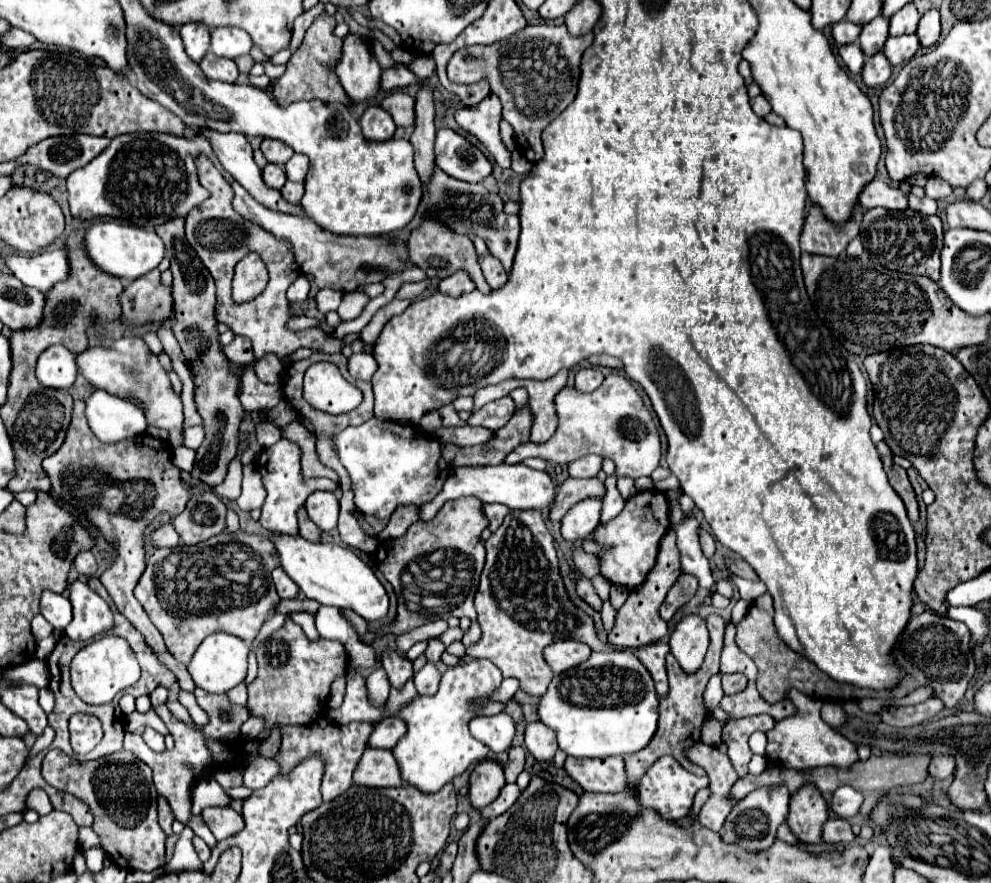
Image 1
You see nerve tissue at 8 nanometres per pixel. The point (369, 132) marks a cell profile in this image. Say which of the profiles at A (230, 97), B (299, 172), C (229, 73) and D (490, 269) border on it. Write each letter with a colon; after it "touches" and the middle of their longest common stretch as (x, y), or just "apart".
A: touches (366, 137)
B: apart
C: apart
D: apart

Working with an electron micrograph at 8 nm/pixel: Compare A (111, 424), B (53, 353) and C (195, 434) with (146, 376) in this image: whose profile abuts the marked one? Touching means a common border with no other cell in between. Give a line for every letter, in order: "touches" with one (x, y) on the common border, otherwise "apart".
A: touches (111, 394)
B: touches (76, 364)
C: touches (182, 436)

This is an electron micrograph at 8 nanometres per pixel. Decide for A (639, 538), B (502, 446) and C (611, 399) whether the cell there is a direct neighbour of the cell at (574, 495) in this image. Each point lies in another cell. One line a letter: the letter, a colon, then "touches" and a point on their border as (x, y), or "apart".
A: apart
B: apart
C: touches (605, 490)

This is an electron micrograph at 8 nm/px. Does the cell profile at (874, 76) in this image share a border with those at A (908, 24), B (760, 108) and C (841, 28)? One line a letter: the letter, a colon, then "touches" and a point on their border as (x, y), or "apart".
A: apart
B: apart
C: apart

